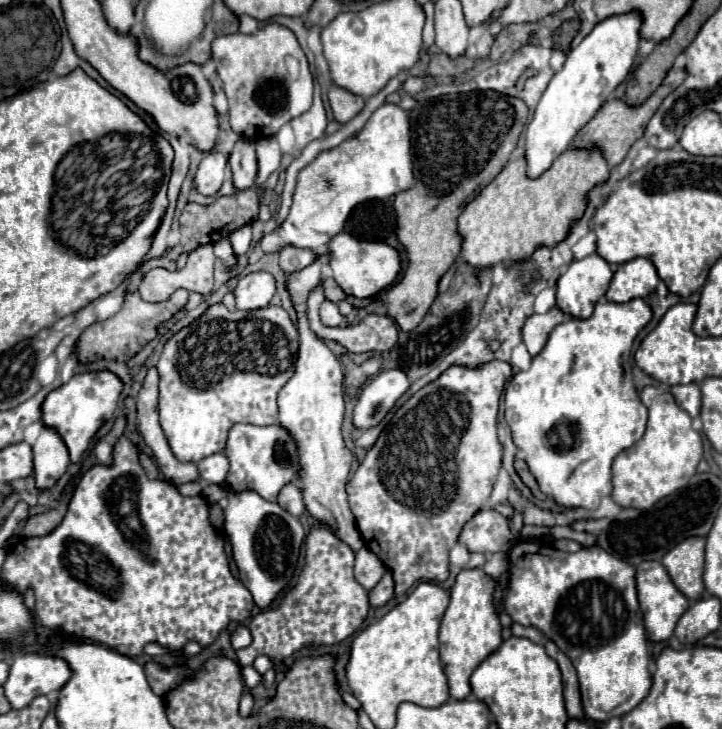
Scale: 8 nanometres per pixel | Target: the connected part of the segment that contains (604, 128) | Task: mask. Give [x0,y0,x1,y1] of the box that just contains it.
[572,67,686,167]

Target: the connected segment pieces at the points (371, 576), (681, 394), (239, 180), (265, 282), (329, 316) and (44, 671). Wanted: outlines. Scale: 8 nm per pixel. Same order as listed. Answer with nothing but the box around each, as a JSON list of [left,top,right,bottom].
[[354,547,386,591],[672,383,702,417],[228,137,256,191],[234,271,276,309],[320,301,342,327],[4,653,70,709]]

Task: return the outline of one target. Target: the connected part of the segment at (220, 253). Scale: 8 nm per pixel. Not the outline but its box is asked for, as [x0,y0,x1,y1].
[214,239,234,267]

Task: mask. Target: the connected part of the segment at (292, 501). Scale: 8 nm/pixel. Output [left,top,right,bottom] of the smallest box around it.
[278,483,304,517]

